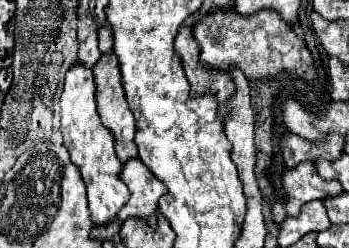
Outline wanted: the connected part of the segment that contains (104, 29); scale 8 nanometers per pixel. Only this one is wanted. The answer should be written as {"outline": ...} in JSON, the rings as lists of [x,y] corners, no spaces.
{"outline":[[[102,24],[98,28],[98,48],[102,54],[112,52],[112,34],[110,34],[110,24]]]}

